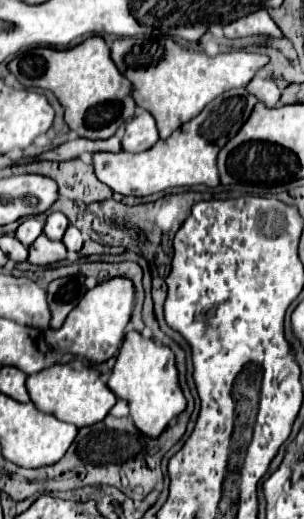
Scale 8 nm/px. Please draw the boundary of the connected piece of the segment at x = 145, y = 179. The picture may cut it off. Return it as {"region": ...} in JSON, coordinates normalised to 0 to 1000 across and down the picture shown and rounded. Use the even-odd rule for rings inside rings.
{"region":[[[757,171],[730,179],[704,198],[691,198],[651,225],[625,237],[605,237],[572,260],[539,272],[520,272],[500,287],[467,295],[309,295],[309,326],[336,353],[362,356],[362,364],[401,376],[500,376],[559,360],[612,360],[612,356],[684,356],[711,360],[724,353],[717,341],[717,291],[816,233],[849,191],[809,171]]]}

